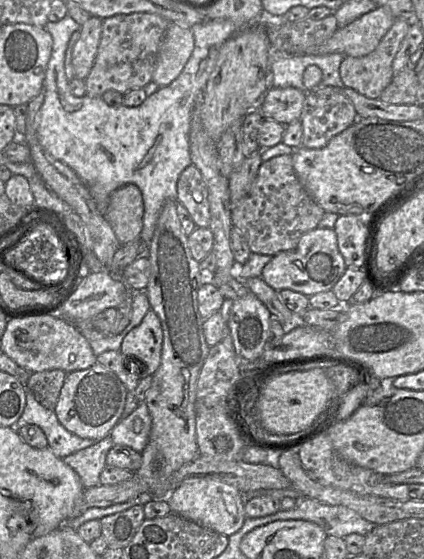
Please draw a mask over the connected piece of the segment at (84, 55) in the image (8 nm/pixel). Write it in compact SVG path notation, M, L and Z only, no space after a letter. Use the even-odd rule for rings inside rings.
M95 16L80 27L80 37L72 51L74 78L85 80L89 75L98 50L102 32L102 20Z

